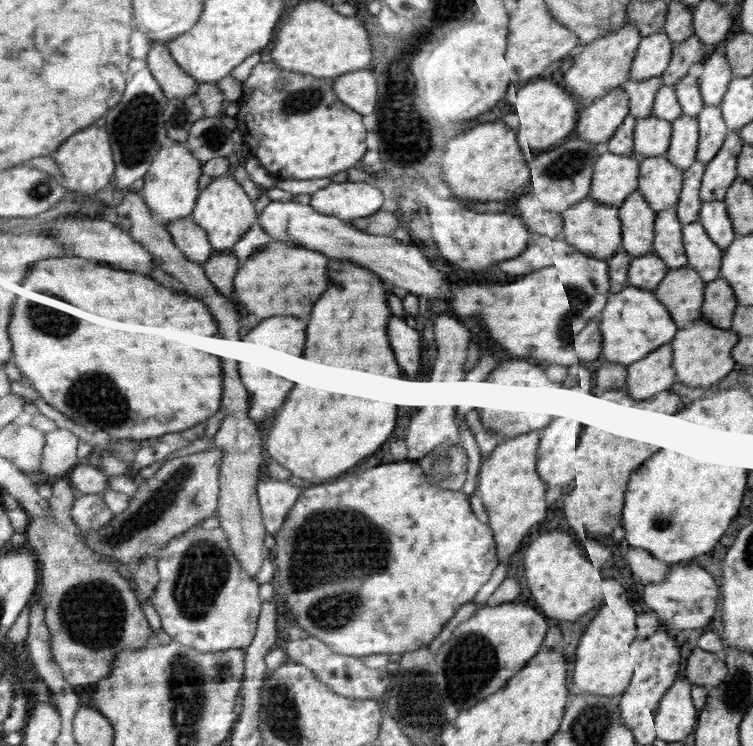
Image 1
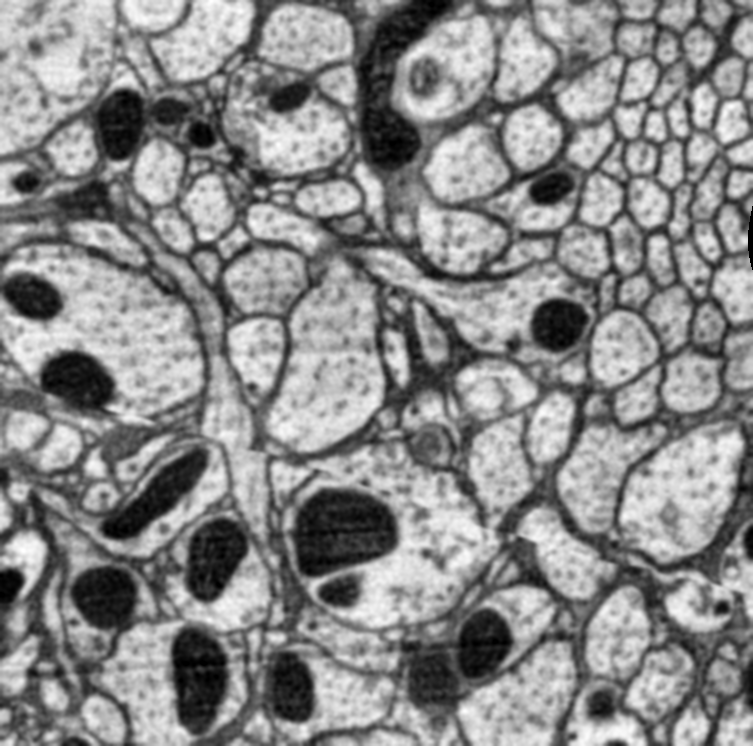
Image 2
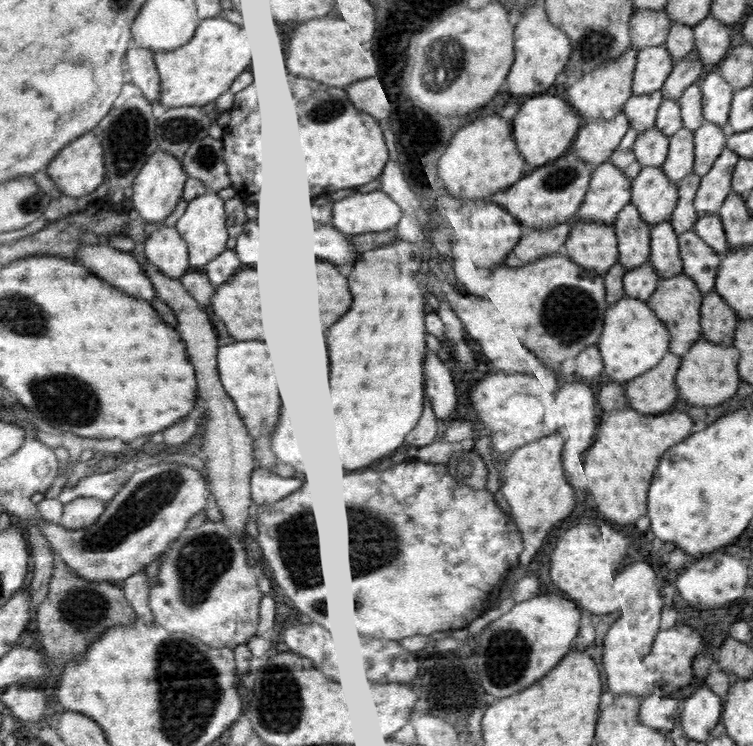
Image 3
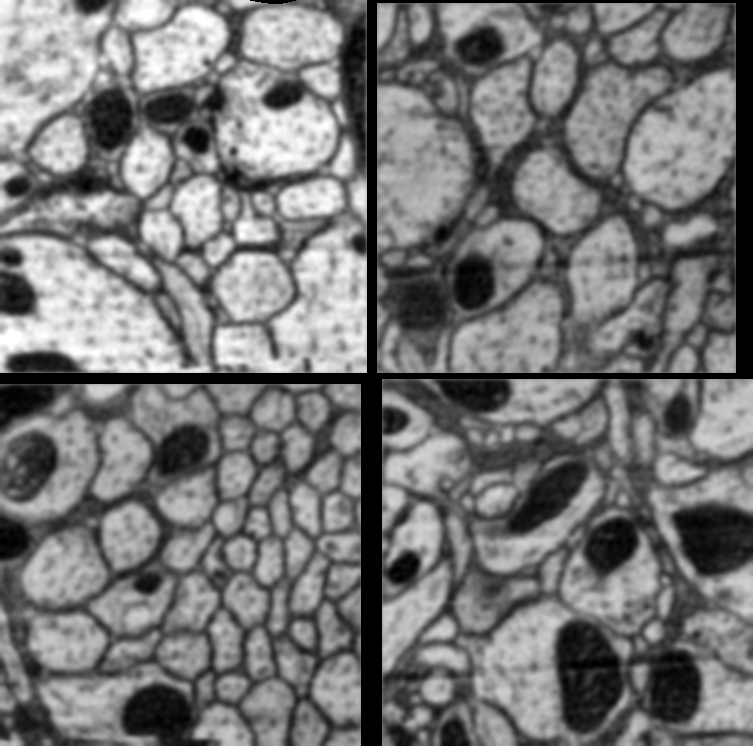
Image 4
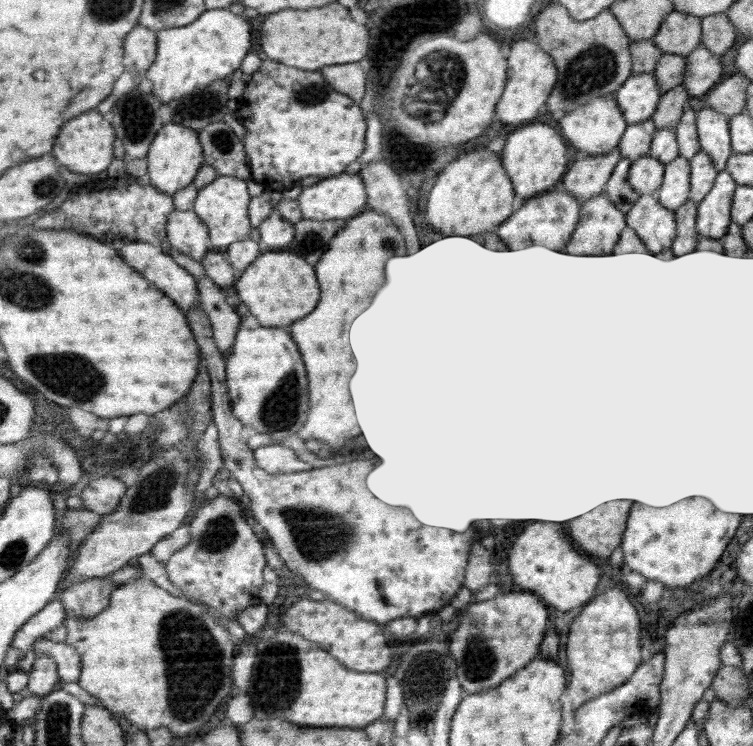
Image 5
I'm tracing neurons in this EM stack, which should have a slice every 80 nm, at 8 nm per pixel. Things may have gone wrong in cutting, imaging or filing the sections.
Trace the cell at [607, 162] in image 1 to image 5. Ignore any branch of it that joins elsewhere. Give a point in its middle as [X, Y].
[601, 223]

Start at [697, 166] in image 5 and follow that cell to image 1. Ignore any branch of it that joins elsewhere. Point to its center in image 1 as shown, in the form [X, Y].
[712, 129]

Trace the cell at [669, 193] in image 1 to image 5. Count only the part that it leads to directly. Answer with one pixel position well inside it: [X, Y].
[654, 224]

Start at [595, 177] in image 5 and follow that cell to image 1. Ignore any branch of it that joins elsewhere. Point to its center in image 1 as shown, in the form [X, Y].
[599, 121]

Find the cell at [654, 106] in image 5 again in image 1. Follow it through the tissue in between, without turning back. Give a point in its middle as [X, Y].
[653, 57]

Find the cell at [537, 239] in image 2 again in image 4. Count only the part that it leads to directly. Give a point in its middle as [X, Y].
[126, 652]

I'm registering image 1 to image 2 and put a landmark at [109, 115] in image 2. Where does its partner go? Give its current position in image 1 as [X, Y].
[126, 120]

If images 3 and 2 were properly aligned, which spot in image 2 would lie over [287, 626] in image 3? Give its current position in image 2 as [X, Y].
[299, 612]

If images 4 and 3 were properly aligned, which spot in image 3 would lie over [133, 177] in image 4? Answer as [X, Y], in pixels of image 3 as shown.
[146, 197]

